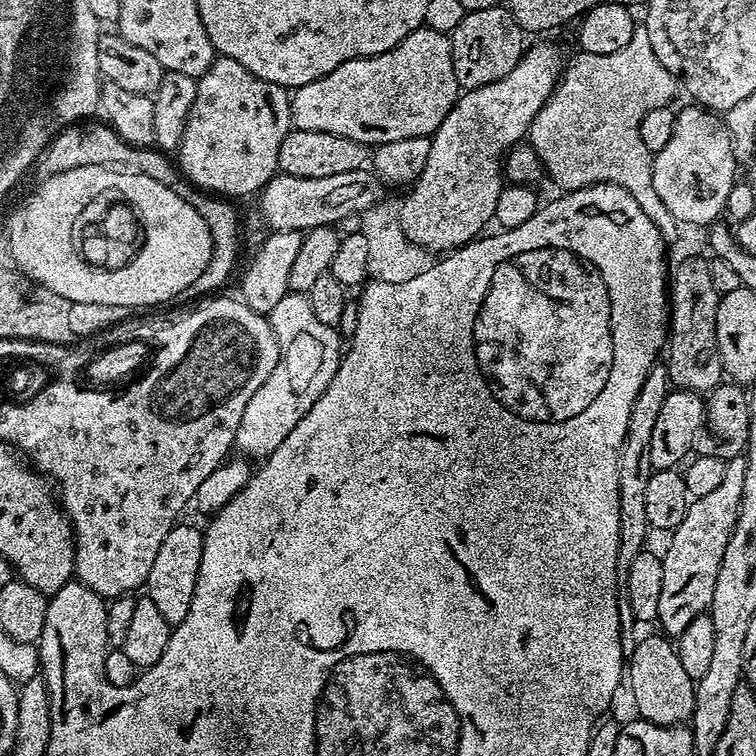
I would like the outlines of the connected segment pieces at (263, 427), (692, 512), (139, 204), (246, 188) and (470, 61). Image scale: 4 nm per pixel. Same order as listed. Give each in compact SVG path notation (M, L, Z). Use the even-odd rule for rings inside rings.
M289 292L267 317L276 335L280 357L274 374L270 374L270 378L254 390L254 398L246 402L234 445L241 457L256 459L256 462L274 454L274 450L282 446L286 434L306 418L310 406L314 406L314 402L322 398L326 386L330 386L330 378L334 378L342 359L340 332L333 325L318 322L318 314L314 314L307 295Z
M738 455L731 457L726 463L726 475L722 482L711 494L698 496L693 499L686 510L686 518L670 534L672 540L668 549L662 552L662 598L658 598L658 624L669 637L678 638L690 622L701 614L707 613L712 607L714 598L714 584L718 582L718 570L722 570L722 556L732 538L732 531L736 526L736 519L740 513L740 495L744 485L745 457Z
M78 166L41 179L39 184L40 189L16 208L18 213L26 216L34 210L34 218L28 223L23 219L17 221L21 235L15 261L31 281L60 294L71 304L98 302L126 306L131 310L144 308L147 304L164 304L171 296L183 297L190 282L202 274L210 262L210 226L206 226L202 214L198 214L190 202L174 194L174 190L162 186L162 182L154 182L154 178L146 178L141 172Z
M217 55L196 80L196 101L180 139L178 167L206 192L225 198L259 193L277 175L279 147L291 128L289 89L250 74L234 58Z
M507 7L487 8L486 10L474 10L465 12L462 22L450 34L452 42L452 61L454 62L454 78L458 78L461 89L477 88L478 86L490 86L490 82L498 82L518 66L518 62L524 57L526 51L526 34L518 26L518 22Z

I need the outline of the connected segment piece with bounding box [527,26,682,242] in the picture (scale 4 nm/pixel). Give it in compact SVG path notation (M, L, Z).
M643 26L637 27L634 38L617 50L615 54L590 54L577 51L576 57L567 61L566 67L560 77L560 83L552 92L552 97L538 110L531 128L528 129L527 139L536 153L540 156L546 176L549 176L560 190L573 192L591 184L613 184L622 186L642 206L642 210L654 226L664 235L665 241L672 242L680 236L681 225L666 210L662 198L658 198L658 190L654 190L652 181L653 153L646 150L640 133L642 118L655 108L667 108L673 102L678 92L676 77L658 62L654 54L654 46L650 46L650 34L646 34Z

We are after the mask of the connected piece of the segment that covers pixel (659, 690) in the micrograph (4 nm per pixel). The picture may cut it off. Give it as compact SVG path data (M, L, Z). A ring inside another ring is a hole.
M667 635L648 636L639 641L626 660L626 688L632 691L635 715L655 724L684 724L691 721L696 686L678 658L676 645Z

